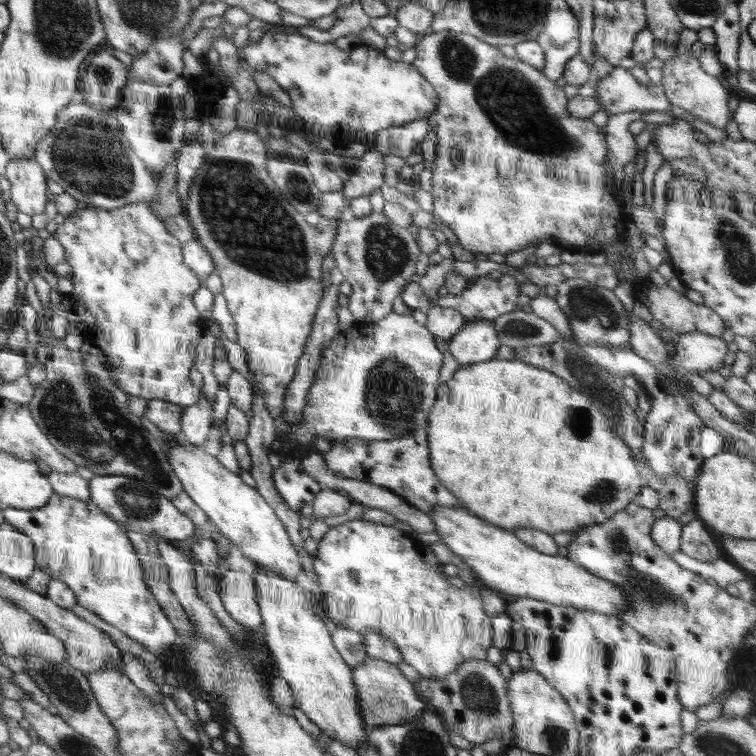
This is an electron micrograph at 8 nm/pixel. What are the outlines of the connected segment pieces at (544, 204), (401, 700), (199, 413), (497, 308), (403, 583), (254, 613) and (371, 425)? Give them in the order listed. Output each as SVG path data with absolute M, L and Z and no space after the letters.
M430 31L425 33L423 37L415 44L414 50L416 50L416 58L413 61L413 65L416 67L416 70L435 88L435 91L439 96L439 103L437 109L432 113L432 116L427 119L429 124L429 130L434 132L436 135L436 150L435 156L436 158L431 163L432 168L432 190L431 195L434 203L434 214L452 230L452 232L457 236L460 246L471 253L481 252L484 254L492 254L498 252L500 254L507 255L512 252L518 252L518 250L522 250L527 246L534 246L542 242L545 238L552 238L556 240L561 246L590 246L594 250L599 250L599 252L606 253L608 252L608 248L610 248L610 244L612 242L619 242L621 240L622 235L626 234L625 224L629 221L629 214L625 210L620 208L620 204L616 201L616 196L612 193L609 193L606 189L606 169L604 168L605 160L607 160L607 142L605 140L604 130L598 128L589 118L574 118L569 115L567 111L568 99L566 99L566 95L563 91L562 87L559 87L556 81L550 80L543 75L542 70L538 70L530 66L530 64L526 64L522 62L517 57L508 57L504 56L499 47L492 46L491 44L482 42L478 40L475 36L471 34L458 34L455 32L434 32Z
M367 656L353 667L352 678L365 732L369 733L380 726L406 724L425 709L426 702L415 684L404 677L398 665Z
M206 394L196 406L190 406L183 410L181 416L181 433L178 435L182 440L190 444L200 446L207 440L208 430L213 426L213 408L206 400Z
M490 275L479 277L457 295L440 297L436 304L457 310L466 322L478 319L494 320L520 307L518 283L512 275L492 279Z
M355 519L330 527L328 532L324 535L324 538L317 541L317 545L317 551L314 553L313 573L315 574L315 579L323 594L323 605L325 606L326 615L328 615L330 621L334 621L336 627L351 628L364 635L368 632L379 632L379 634L385 636L388 640L391 640L395 646L398 647L398 650L402 655L402 660L410 664L410 666L413 666L419 672L421 678L440 679L443 676L448 676L451 672L454 672L460 664L467 660L486 660L486 650L491 646L493 630L491 618L486 615L486 612L482 607L480 592L477 592L476 590L473 591L469 588L454 587L438 567L432 567L424 561L422 558L422 551L425 547L422 544L415 542L409 534L403 533L394 526L370 522L364 519Z
M232 551L227 561L220 579L223 607L236 623L256 630L262 624L262 616L256 602L255 564L237 551Z
M392 311L378 322L358 322L348 330L339 329L340 334L332 338L322 353L322 361L316 379L306 397L306 407L300 422L292 423L293 434L289 440L301 445L312 445L313 438L326 436L336 439L368 439L369 441L394 441L410 436L416 429L427 428L428 414L436 403L440 386L440 369L444 355L436 346L434 336L419 324L411 314Z

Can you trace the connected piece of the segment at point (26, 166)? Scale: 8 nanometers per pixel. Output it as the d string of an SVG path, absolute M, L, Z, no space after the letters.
M33 158L10 159L5 166L5 176L11 182L9 190L11 200L20 212L34 216L42 214L48 196L46 196L47 176Z

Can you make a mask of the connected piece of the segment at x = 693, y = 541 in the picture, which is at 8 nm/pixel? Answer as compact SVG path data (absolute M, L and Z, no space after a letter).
M698 518L681 527L680 551L704 562L715 561L721 556L720 549L704 526L704 521Z

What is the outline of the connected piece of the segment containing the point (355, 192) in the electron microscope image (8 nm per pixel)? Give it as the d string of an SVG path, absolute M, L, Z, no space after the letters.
M366 151L359 161L358 170L343 184L342 192L348 202L357 196L369 196L385 181L385 162L382 162L381 152Z

